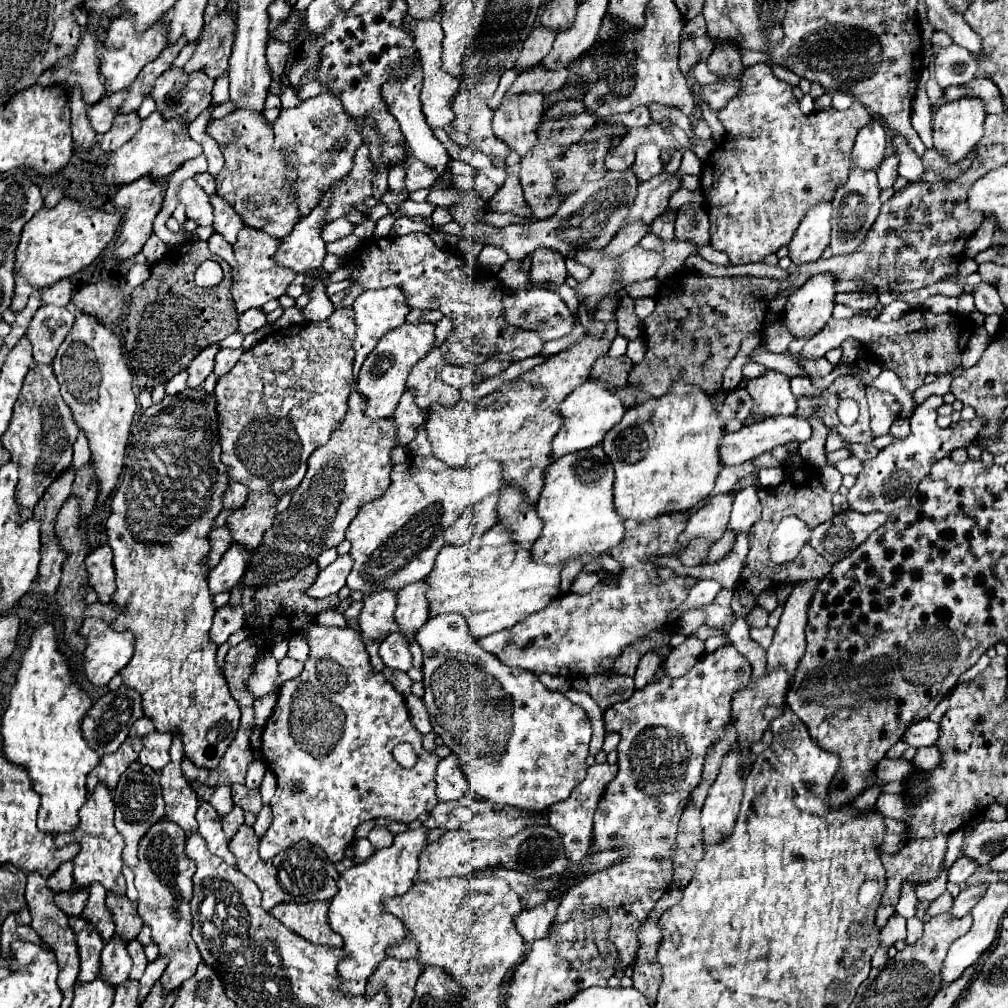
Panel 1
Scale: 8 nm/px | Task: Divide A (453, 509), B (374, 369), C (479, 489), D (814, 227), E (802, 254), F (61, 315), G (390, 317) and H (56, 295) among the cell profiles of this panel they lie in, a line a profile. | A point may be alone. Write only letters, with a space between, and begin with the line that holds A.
A C
B
D E
F
G
H

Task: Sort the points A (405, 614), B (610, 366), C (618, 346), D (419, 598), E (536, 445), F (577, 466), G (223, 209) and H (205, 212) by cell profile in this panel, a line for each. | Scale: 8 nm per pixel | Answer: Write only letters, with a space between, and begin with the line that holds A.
A D
B
C
E
F
G
H

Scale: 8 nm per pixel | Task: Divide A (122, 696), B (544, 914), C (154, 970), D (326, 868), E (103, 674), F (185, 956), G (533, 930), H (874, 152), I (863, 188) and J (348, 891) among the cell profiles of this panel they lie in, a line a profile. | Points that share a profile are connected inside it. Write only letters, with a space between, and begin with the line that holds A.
A
B G
C
D
E
F
H
I
J

